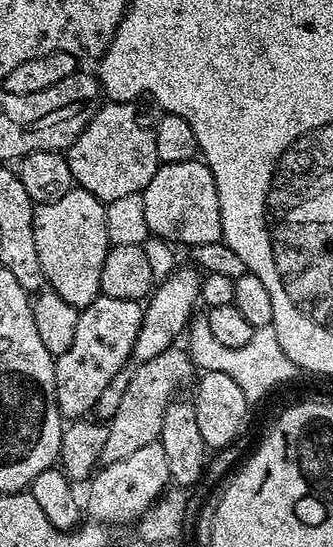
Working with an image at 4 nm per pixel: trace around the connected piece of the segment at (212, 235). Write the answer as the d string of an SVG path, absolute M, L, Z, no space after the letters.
M201 159L159 164L152 183L141 192L144 199L144 216L151 234L175 246L193 247L200 243L216 243L222 240L220 199L210 168Z

